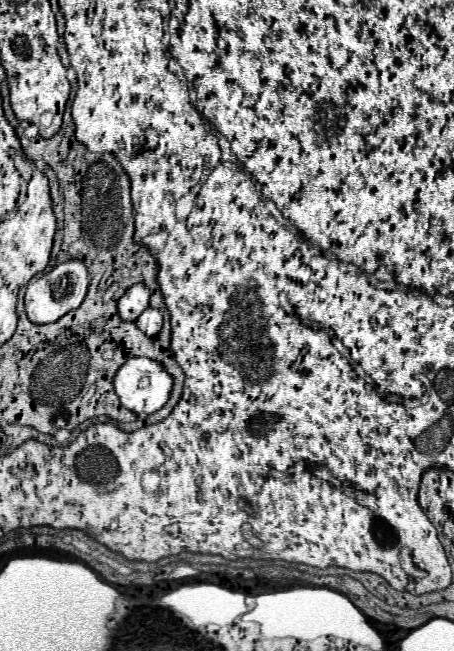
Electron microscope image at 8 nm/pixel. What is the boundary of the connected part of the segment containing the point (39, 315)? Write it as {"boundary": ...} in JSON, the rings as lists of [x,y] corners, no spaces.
{"boundary":[[[78,260],[62,262],[62,264],[54,266],[50,272],[32,280],[26,290],[26,314],[28,314],[30,322],[32,324],[50,324],[50,322],[60,320],[70,310],[76,310],[86,296],[88,282],[90,282],[88,270],[84,266],[84,262],[78,262]]]}

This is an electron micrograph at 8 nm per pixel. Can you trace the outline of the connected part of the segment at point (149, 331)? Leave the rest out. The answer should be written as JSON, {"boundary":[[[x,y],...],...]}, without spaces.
{"boundary":[[[146,308],[136,320],[136,324],[148,337],[154,337],[162,329],[162,313],[156,308]]]}

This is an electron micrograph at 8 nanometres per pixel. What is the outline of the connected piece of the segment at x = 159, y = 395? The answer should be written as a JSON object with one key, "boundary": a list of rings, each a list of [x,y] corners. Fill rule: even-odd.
{"boundary":[[[128,358],[118,368],[112,384],[124,408],[136,414],[152,414],[166,404],[172,390],[172,376],[156,360]]]}

